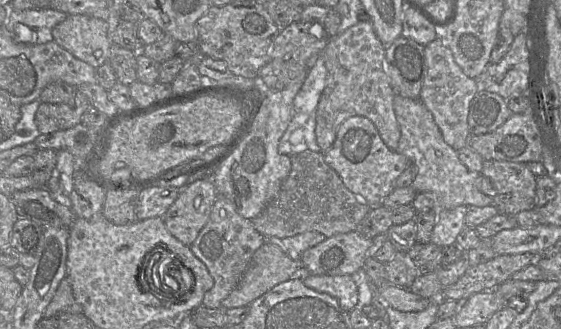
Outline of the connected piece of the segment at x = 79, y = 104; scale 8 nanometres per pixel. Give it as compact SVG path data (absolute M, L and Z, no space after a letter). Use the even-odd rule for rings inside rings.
M79 89L72 102L67 104L40 103L36 112L36 124L41 134L70 129L81 122L81 118L91 104Z

